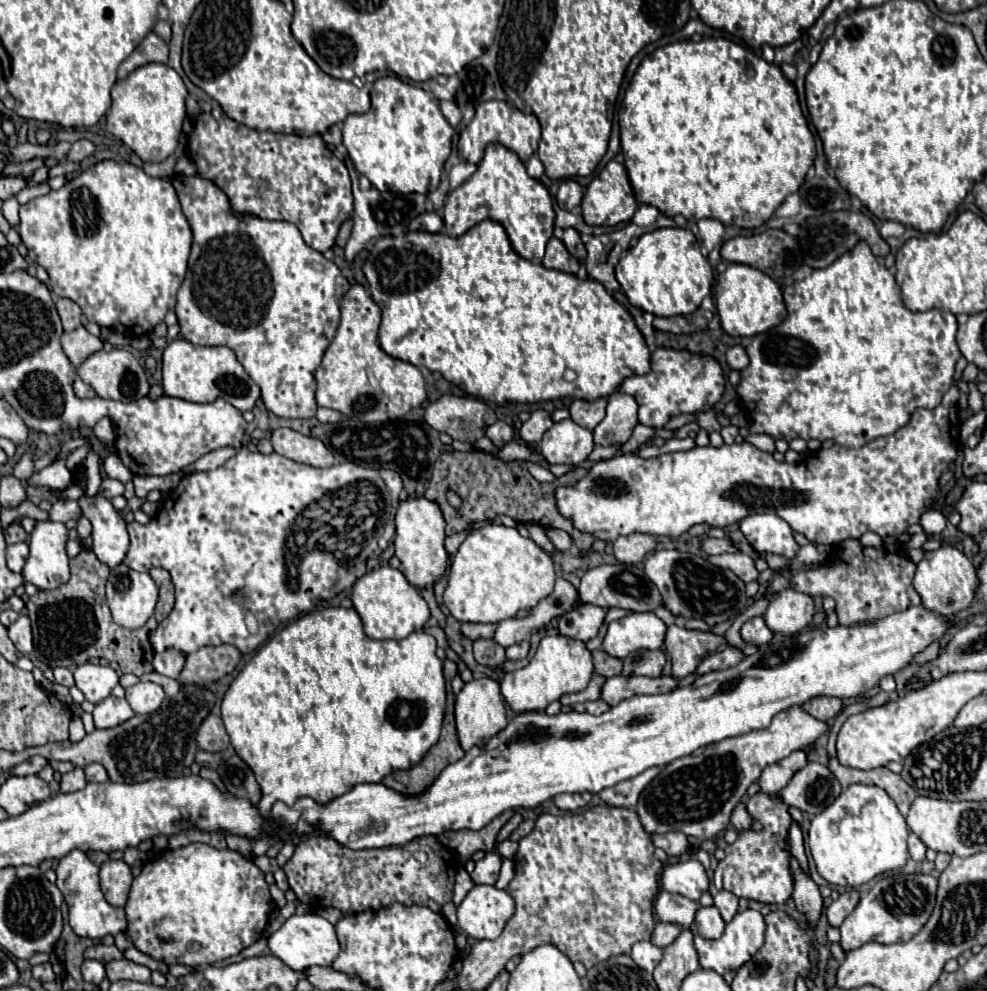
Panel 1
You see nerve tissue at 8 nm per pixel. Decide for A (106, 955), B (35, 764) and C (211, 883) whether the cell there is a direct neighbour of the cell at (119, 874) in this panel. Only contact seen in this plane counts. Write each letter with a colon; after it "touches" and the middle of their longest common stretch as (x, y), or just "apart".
A: apart
B: apart
C: touches (130, 890)

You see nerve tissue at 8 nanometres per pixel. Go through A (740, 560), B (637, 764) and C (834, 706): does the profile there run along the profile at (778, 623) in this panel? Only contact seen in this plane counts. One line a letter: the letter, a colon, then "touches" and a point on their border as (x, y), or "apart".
A: apart
B: touches (792, 635)
C: apart

